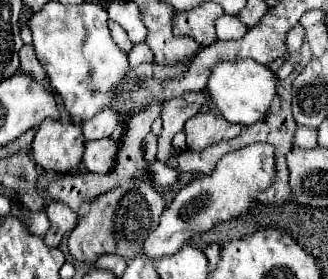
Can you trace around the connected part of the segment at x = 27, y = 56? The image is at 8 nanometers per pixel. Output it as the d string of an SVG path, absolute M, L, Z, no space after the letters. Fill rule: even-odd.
M24 45L24 47L20 49L20 69L34 73L34 79L38 79L40 83L48 85L48 77L46 77L46 73L44 73L40 61L36 59L36 53L34 53L34 47L32 47L32 45Z

